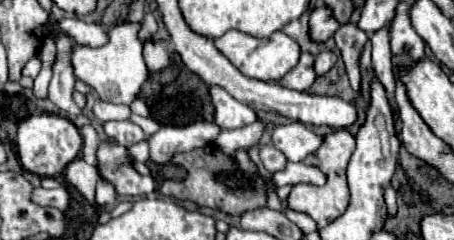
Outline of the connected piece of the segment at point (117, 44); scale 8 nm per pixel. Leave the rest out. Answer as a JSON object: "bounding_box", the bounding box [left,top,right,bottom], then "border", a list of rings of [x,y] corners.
{"bounding_box":[72,21,148,105],"border":[[[122,21],[108,27],[108,43],[100,47],[76,45],[72,47],[72,69],[76,79],[90,85],[102,101],[108,103],[124,103],[130,105],[148,79],[146,63],[142,59],[142,39],[140,39],[140,23]]]}

